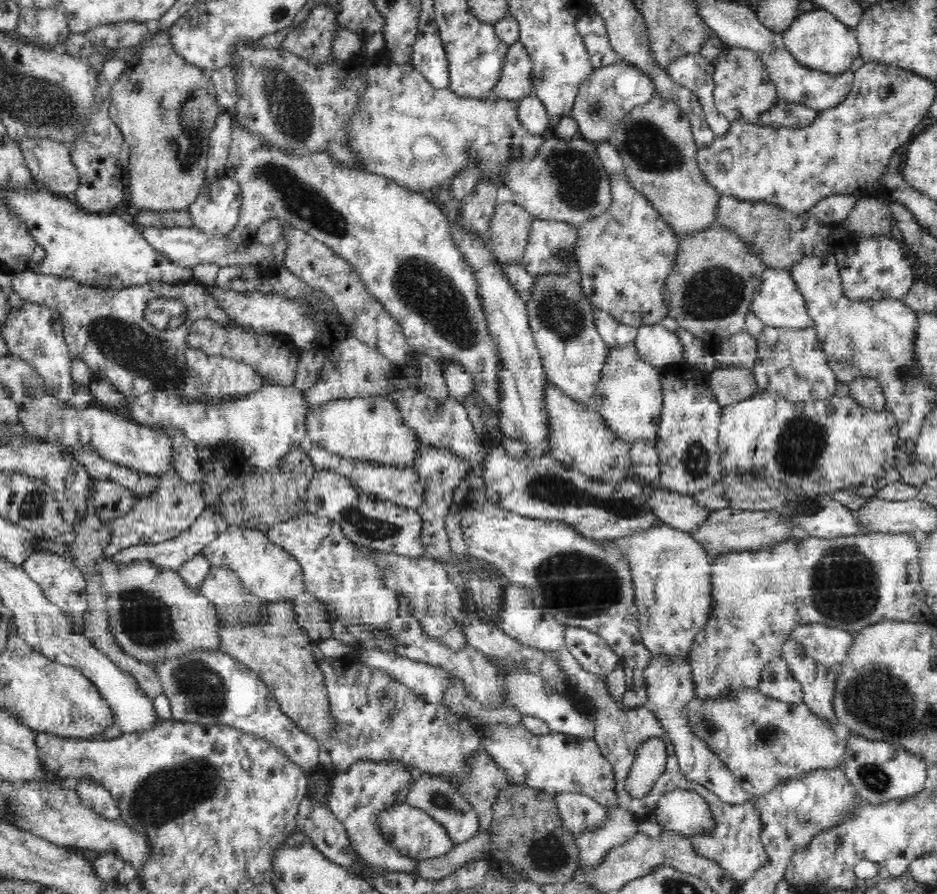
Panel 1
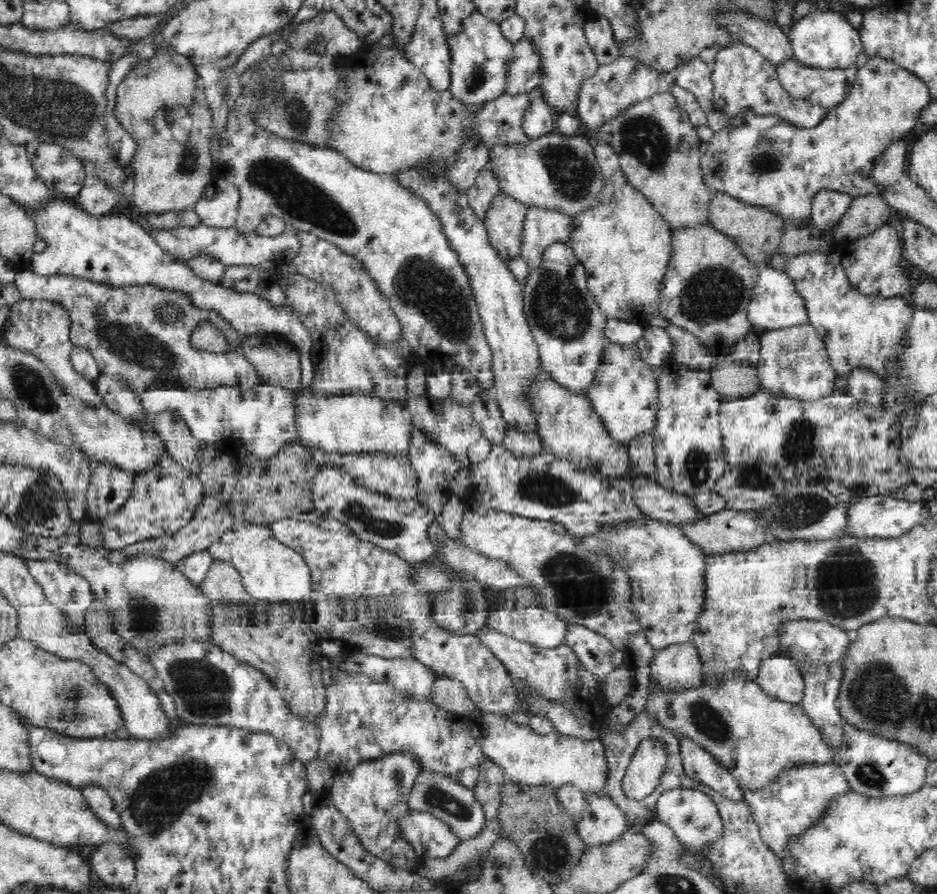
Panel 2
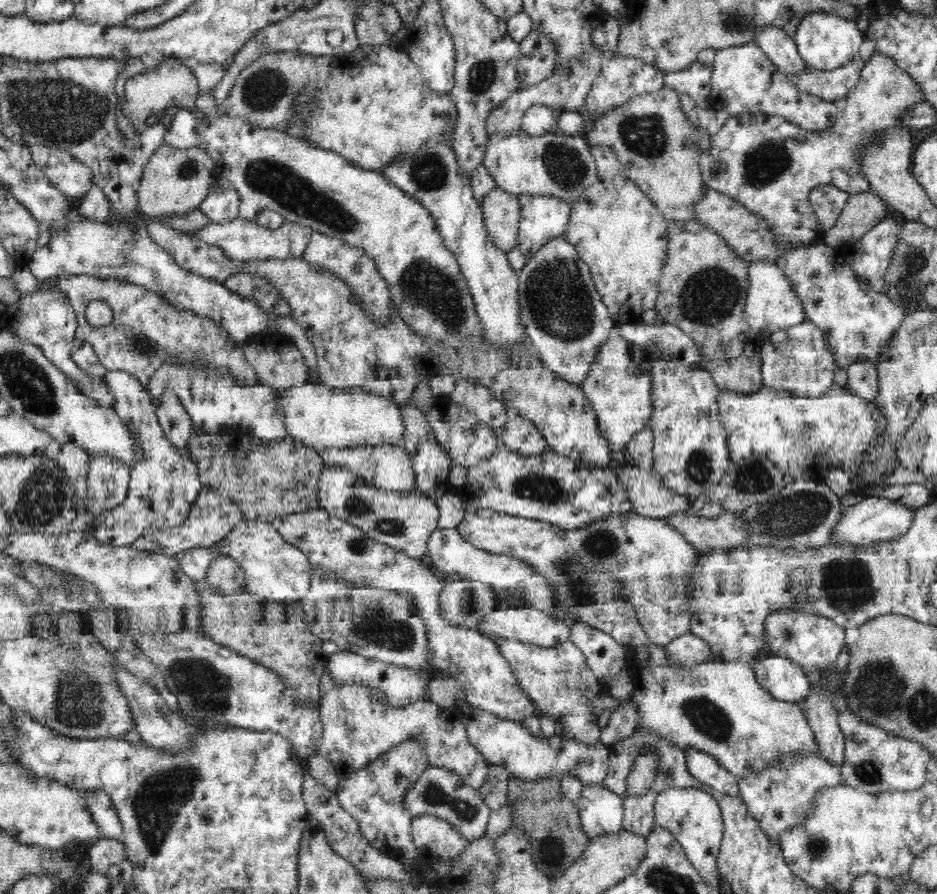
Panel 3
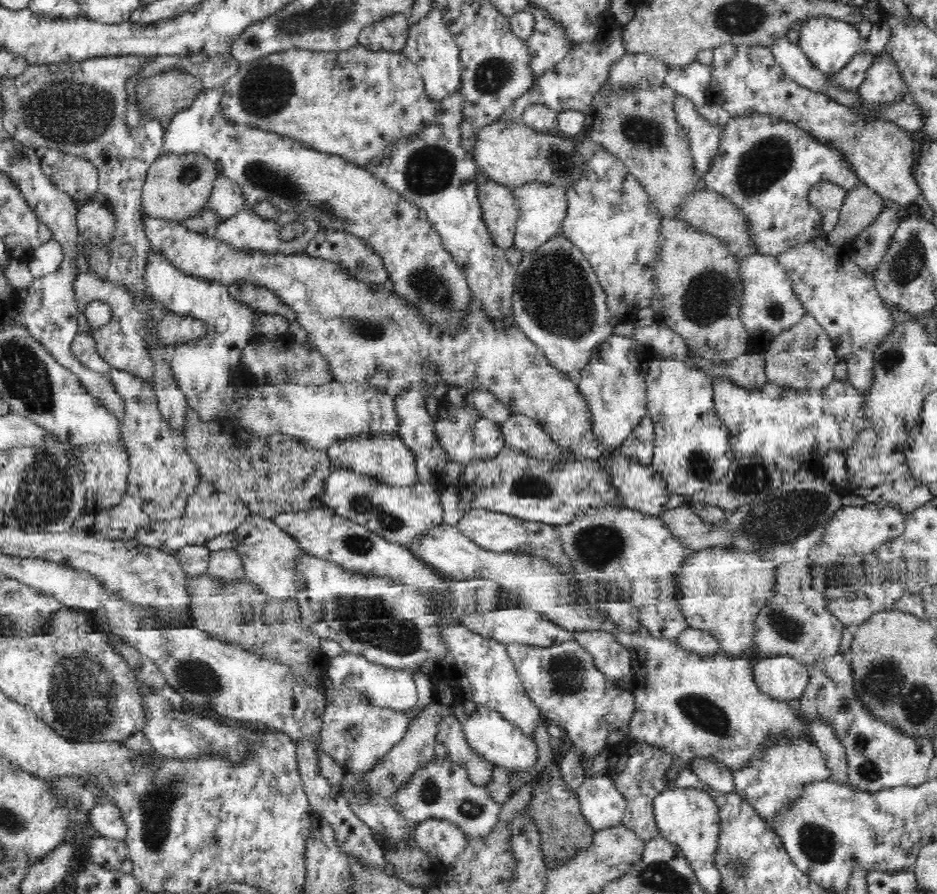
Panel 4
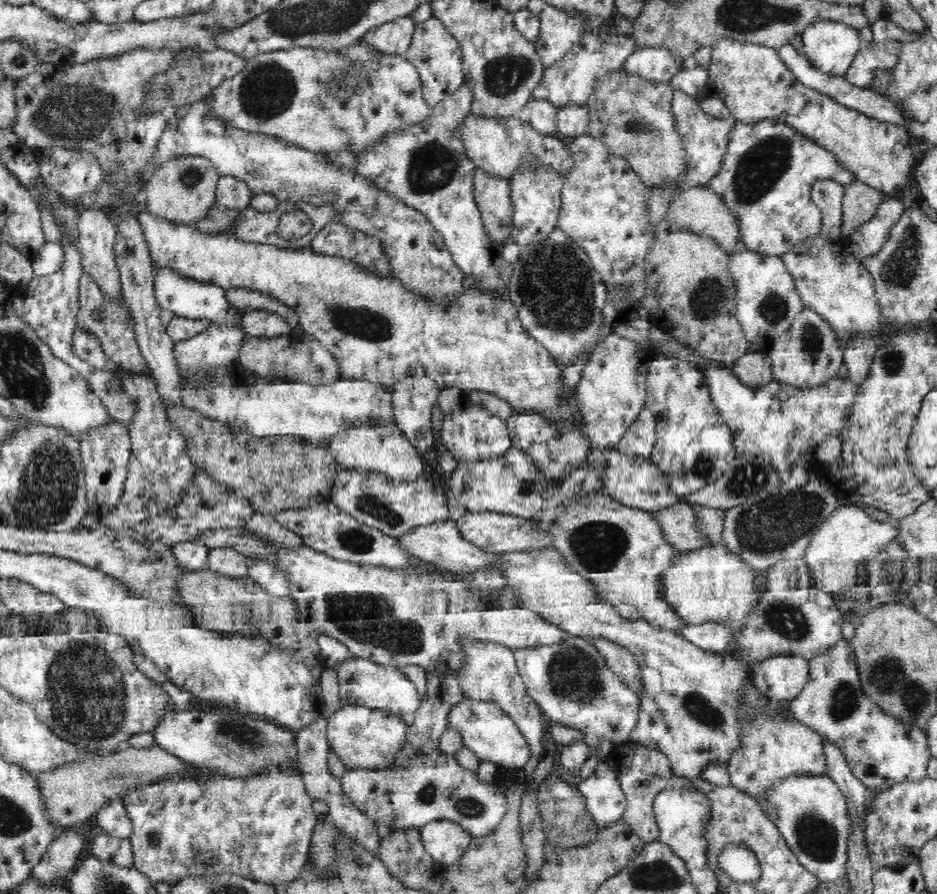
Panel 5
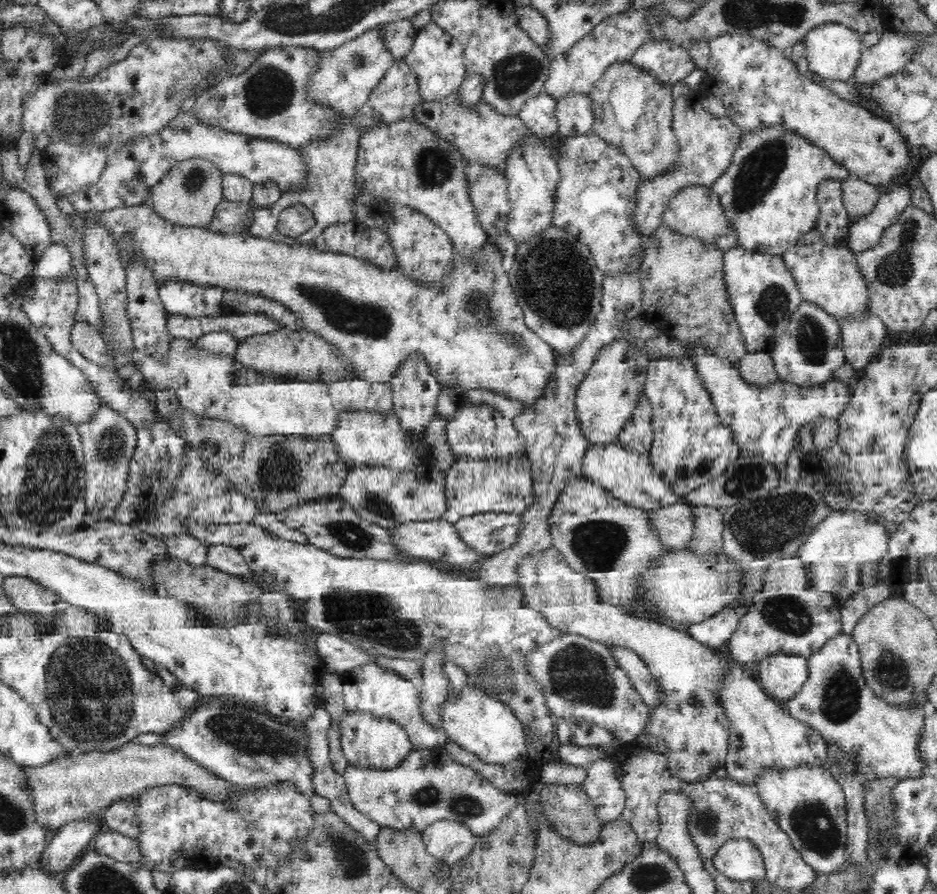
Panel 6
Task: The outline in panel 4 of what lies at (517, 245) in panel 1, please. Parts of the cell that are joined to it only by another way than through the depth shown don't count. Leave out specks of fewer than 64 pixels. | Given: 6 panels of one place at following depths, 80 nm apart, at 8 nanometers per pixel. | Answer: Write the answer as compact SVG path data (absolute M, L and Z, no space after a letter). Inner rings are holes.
M486 178L477 185L477 199L485 226L496 246L506 250L514 245L518 212L513 188Z

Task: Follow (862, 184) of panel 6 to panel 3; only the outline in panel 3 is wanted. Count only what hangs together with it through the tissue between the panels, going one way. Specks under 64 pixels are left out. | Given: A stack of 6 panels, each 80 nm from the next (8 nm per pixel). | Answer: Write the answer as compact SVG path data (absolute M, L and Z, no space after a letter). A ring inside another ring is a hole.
M870 189L850 193L837 224L822 232L821 239L833 249L859 241L887 217L886 207L887 202Z

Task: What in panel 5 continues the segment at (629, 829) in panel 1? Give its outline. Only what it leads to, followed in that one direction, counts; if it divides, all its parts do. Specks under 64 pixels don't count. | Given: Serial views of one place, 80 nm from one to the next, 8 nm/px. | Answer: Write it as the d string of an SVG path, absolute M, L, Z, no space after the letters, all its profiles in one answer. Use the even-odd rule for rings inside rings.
M608 759L599 760L592 774L577 787L586 797L586 809L594 815L598 828L607 827L623 818L627 798L617 769Z

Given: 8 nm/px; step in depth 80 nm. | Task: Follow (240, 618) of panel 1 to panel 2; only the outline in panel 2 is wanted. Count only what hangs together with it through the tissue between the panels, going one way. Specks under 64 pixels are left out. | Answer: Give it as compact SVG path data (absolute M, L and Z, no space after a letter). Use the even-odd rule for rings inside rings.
M224 560L210 565L205 580L199 586L201 592L210 600L230 602L230 600L252 600L245 590L240 572L230 562Z

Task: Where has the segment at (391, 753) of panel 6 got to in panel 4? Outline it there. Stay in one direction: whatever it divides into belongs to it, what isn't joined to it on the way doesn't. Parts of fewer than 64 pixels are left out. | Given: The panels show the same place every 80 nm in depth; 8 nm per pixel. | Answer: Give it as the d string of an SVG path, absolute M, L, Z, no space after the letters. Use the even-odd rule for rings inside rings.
M346 689L334 690L327 699L328 706L322 716L323 725L320 730L322 749L325 757L336 759L344 766L346 773L366 773L372 770L404 738L411 720L420 712L418 708L404 713L374 707L366 697Z

